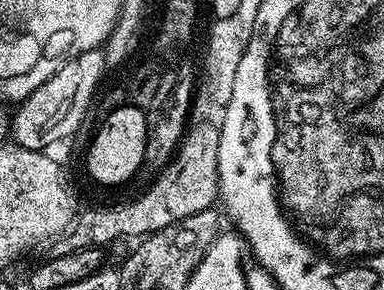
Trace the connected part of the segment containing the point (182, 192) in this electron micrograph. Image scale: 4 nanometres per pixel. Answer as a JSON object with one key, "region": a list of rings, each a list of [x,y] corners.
{"region":[[[215,125],[196,126],[187,131],[182,145],[176,150],[174,157],[168,165],[160,170],[151,180],[152,187],[145,194],[137,196],[133,202],[120,202],[117,206],[92,206],[89,210],[81,209],[72,220],[72,225],[63,234],[52,239],[47,247],[47,257],[66,256],[70,252],[85,250],[91,246],[105,248],[119,238],[132,238],[140,240],[149,234],[158,232],[178,220],[186,220],[186,216],[194,216],[194,212],[213,209],[217,205],[220,192],[220,177],[218,176],[218,150],[220,132]]]}

